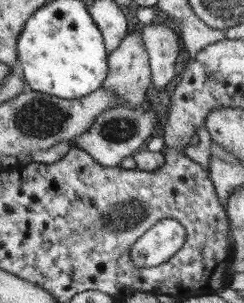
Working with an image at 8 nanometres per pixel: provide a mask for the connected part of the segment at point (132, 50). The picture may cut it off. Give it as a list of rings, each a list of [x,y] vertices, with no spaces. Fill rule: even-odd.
[[[128,33],[108,58],[108,74],[101,87],[116,93],[124,106],[142,106],[152,84],[149,54],[141,33]]]

